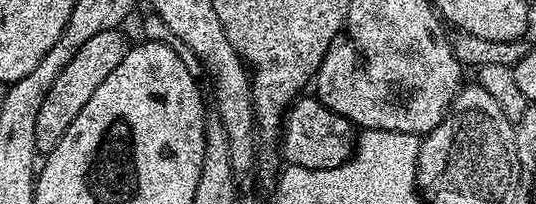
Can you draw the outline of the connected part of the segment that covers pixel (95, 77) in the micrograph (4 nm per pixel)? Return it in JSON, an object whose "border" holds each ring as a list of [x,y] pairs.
{"border":[[[121,30],[105,31],[96,33],[96,37],[90,38],[89,41],[84,41],[76,57],[72,57],[72,61],[68,61],[68,65],[64,65],[60,75],[52,81],[52,87],[48,89],[43,104],[40,105],[34,126],[39,152],[49,153],[58,144],[58,138],[65,133],[68,125],[72,125],[72,121],[76,121],[80,109],[88,105],[88,97],[92,97],[92,93],[100,89],[100,81],[104,81],[104,77],[108,77],[108,73],[112,73],[112,69],[116,69],[120,61],[124,61],[128,42],[126,43],[122,34]]]}

